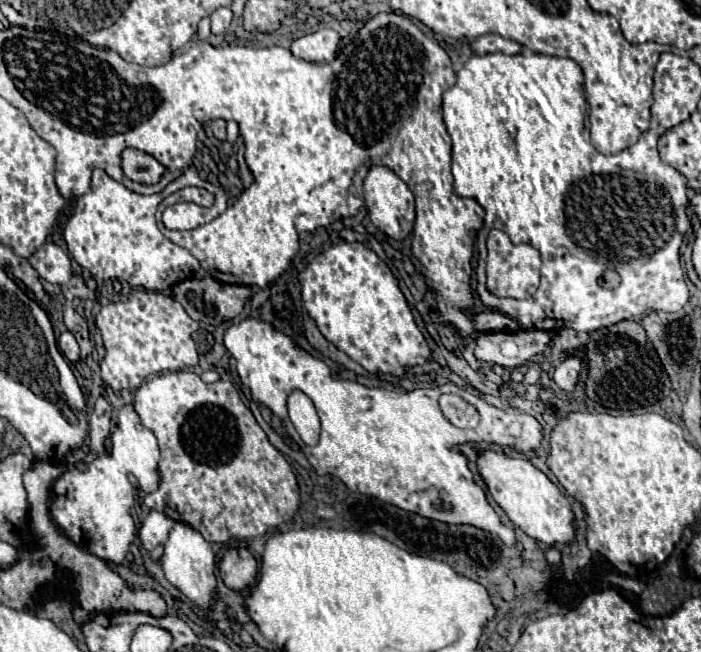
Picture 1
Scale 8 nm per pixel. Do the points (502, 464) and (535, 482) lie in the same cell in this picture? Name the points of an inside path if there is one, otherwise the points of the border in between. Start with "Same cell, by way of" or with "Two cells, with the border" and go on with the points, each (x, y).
Same cell, by way of (519, 475)

